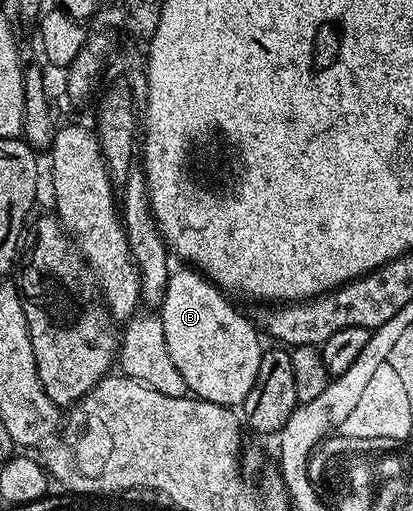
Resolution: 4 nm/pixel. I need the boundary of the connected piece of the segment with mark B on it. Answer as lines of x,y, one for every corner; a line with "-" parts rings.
183,268
169,274
167,289
158,308
170,358
195,398
222,407
241,406
251,392
260,367
264,347
260,345
259,330
207,276
195,268

